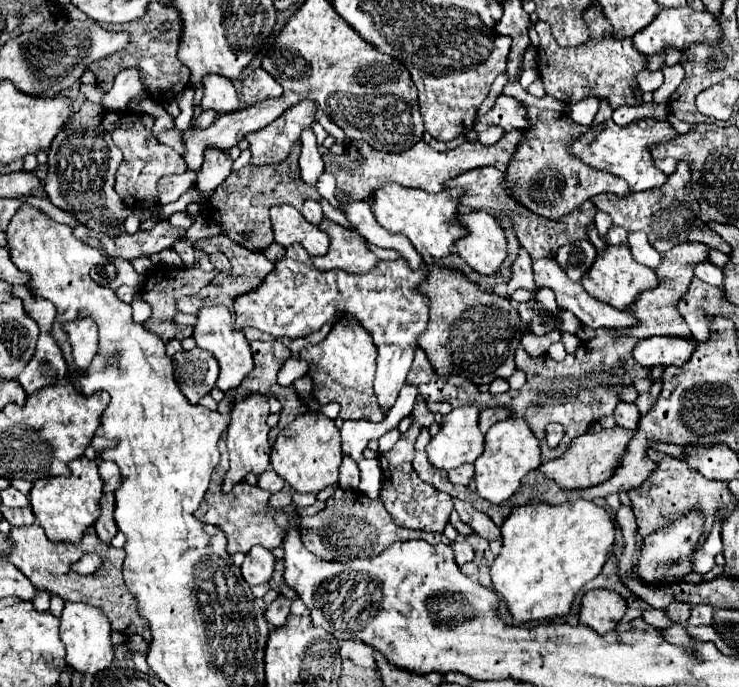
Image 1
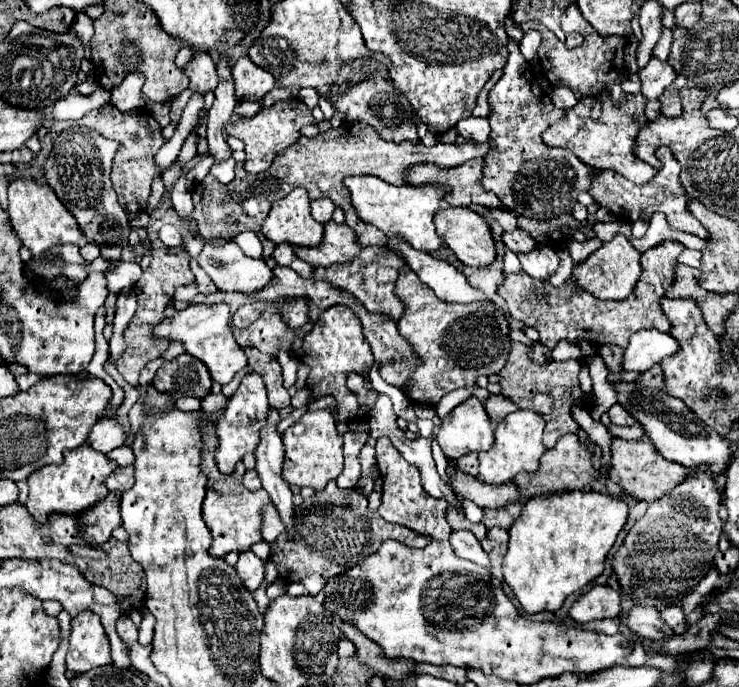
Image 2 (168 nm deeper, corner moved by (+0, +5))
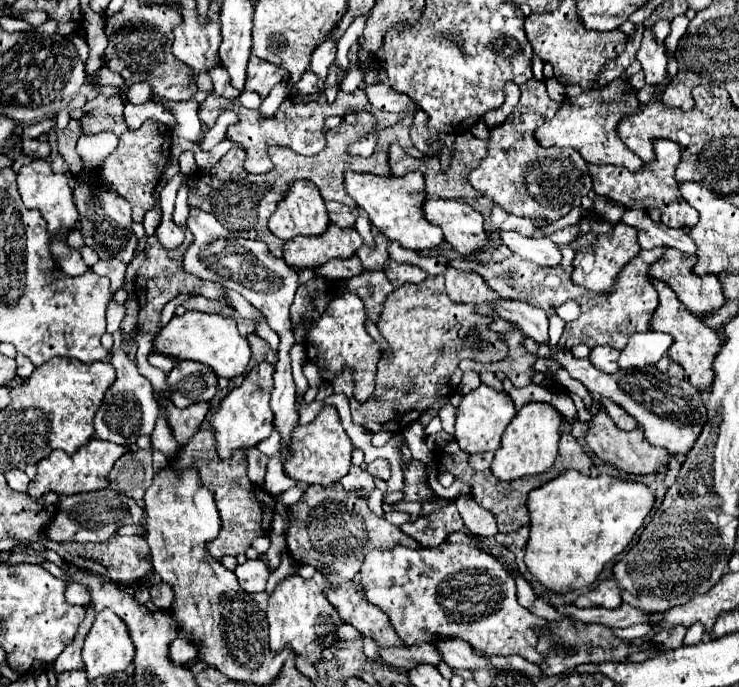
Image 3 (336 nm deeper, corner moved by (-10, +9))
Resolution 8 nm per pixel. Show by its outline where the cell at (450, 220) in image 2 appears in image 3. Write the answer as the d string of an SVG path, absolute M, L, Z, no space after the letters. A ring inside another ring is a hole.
M429 198L423 202L423 216L443 230L443 238L461 256L469 256L487 246L483 216L469 204L457 200Z

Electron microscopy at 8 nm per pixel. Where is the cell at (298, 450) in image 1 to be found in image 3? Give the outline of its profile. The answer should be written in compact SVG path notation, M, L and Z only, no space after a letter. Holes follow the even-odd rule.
M323 406L319 416L305 426L297 426L291 434L291 458L283 462L283 472L293 478L295 482L303 484L319 484L329 486L339 482L351 468L351 452L353 444L345 434L337 408Z

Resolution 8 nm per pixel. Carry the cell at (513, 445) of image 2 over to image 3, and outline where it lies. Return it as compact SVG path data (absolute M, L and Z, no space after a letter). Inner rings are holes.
M529 402L525 404L511 424L507 426L501 446L495 452L495 458L491 462L491 472L499 480L515 480L523 476L533 476L549 470L557 456L557 442L559 442L559 428L561 428L563 416L545 402Z

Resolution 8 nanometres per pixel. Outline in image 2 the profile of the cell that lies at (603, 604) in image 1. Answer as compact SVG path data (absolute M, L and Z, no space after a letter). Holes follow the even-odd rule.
M593 586L573 602L569 616L579 624L587 624L601 618L615 618L619 612L619 592L611 586Z

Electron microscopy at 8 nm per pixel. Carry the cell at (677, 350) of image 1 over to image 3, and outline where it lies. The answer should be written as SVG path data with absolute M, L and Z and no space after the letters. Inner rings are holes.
M647 330L647 332L631 334L627 340L627 346L621 350L617 364L619 368L653 366L659 362L661 356L667 354L671 344L673 344L673 338L663 332Z

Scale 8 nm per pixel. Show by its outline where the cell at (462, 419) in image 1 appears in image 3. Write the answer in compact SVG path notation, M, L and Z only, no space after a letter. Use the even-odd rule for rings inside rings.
M481 384L477 390L465 394L461 398L461 404L457 408L457 424L455 424L455 440L459 442L459 446L469 452L495 452L501 444L501 436L507 428L507 424L513 420L515 416L515 406L509 394L493 390L487 384Z

